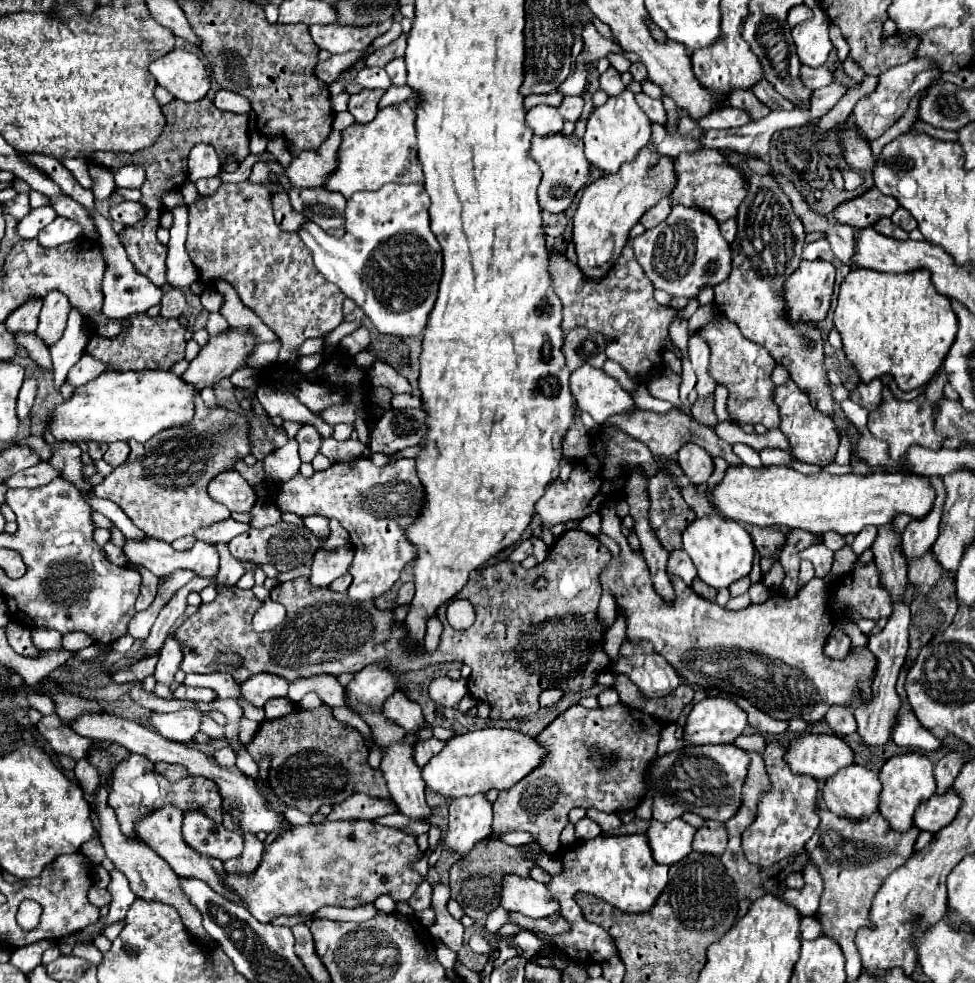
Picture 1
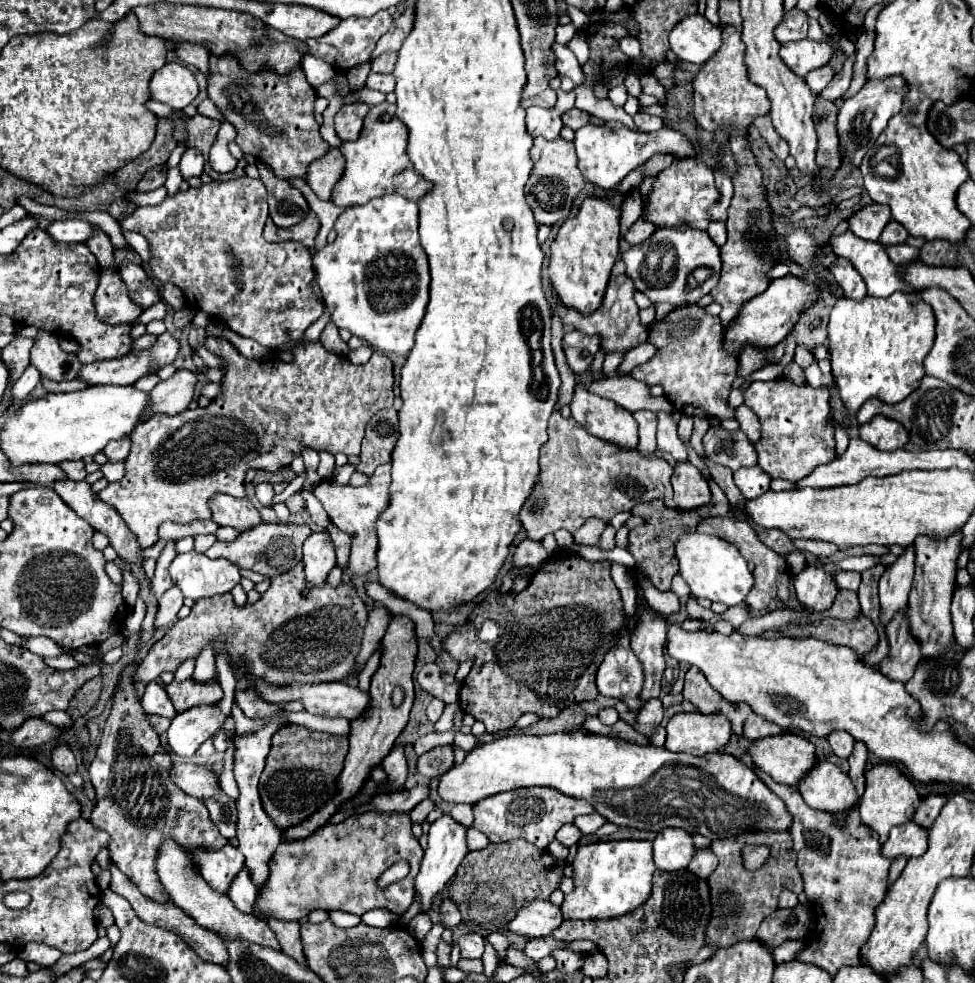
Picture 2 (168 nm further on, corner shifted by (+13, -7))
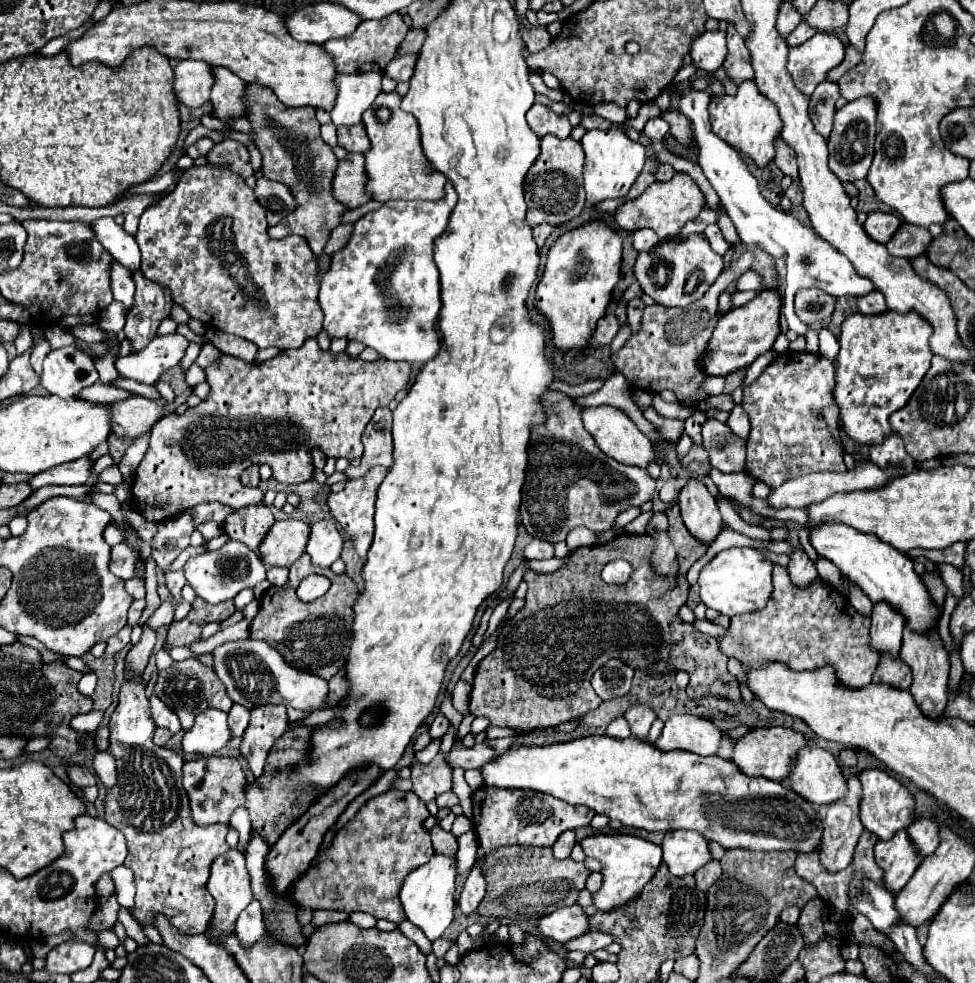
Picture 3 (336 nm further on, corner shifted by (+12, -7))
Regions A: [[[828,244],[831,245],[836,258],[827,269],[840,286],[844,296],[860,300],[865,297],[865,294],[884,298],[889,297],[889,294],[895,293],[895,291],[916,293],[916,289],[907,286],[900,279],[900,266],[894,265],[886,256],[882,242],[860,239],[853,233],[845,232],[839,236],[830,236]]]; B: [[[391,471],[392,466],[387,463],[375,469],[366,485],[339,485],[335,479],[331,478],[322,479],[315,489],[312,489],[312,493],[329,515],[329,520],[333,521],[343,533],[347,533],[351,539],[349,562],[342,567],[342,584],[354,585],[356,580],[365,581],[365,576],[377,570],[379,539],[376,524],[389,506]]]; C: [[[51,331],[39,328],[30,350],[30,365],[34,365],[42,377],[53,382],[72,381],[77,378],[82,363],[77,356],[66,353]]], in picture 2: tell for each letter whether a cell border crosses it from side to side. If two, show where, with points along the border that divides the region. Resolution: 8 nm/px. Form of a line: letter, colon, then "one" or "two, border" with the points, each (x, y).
A: two, border (836, 256), (844, 256), (852, 264), (862, 278), (868, 293)
B: one
C: one

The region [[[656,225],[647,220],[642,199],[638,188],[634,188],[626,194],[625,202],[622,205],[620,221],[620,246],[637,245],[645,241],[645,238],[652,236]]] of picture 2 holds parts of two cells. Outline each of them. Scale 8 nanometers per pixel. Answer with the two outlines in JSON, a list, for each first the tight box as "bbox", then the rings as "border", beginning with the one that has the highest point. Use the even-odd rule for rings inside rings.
[{"bbox":[620,188,644,247],"border":[[[634,188],[626,194],[625,202],[622,205],[622,215],[620,221],[620,246],[627,247],[624,233],[628,231],[631,224],[644,213],[642,208],[642,199],[638,188]]]},{"bbox":[624,213,656,245],"border":[[[643,213],[624,233],[625,242],[627,245],[637,245],[645,241],[645,238],[652,236],[655,230],[656,225],[647,220],[645,213]]]}]

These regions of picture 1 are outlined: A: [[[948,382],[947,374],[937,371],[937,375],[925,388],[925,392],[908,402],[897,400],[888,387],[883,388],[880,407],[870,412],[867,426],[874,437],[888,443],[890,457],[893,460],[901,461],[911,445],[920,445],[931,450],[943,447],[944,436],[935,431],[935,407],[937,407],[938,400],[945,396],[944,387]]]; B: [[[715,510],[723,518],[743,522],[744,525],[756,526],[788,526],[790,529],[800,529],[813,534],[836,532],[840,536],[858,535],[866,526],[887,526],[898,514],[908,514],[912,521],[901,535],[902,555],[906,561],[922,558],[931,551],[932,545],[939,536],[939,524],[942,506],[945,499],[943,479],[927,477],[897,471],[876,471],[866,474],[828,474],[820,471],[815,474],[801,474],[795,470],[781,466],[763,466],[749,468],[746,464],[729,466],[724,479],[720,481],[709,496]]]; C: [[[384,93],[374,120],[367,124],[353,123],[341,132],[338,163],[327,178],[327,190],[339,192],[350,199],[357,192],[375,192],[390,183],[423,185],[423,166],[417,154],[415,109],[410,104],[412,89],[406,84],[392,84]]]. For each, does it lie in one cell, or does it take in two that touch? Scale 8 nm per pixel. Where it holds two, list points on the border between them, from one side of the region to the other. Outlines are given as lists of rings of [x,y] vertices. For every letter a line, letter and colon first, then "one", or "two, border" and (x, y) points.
A: one
B: two, border (929, 477), (928, 479), (936, 495), (933, 506), (922, 519), (912, 520)
C: two, border (409, 102), (404, 100), (379, 110)

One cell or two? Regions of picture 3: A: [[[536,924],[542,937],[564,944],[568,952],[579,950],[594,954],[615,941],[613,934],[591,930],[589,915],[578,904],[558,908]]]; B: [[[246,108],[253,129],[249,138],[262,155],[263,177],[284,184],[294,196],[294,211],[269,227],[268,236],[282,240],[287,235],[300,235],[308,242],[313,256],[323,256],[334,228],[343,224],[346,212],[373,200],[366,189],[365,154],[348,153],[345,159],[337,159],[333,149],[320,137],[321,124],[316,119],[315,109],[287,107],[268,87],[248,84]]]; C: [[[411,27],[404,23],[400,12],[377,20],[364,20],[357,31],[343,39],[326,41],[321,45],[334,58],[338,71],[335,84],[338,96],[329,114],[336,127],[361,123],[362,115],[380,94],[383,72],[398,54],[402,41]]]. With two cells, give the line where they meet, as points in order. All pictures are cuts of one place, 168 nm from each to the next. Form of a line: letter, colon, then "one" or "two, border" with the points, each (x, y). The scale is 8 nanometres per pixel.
A: two, border (591, 930), (575, 939), (568, 940), (564, 945)
B: two, border (339, 160), (333, 174), (332, 194), (350, 209)
C: two, border (338, 74), (367, 71), (377, 71), (382, 74)

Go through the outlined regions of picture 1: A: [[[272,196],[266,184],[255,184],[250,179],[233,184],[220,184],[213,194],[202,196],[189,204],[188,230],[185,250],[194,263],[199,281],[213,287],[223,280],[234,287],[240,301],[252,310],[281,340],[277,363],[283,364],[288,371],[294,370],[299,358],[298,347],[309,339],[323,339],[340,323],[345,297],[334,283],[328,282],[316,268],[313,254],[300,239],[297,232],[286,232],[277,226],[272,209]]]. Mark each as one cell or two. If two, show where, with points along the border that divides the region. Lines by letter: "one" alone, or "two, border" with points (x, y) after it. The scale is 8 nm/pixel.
A: one

